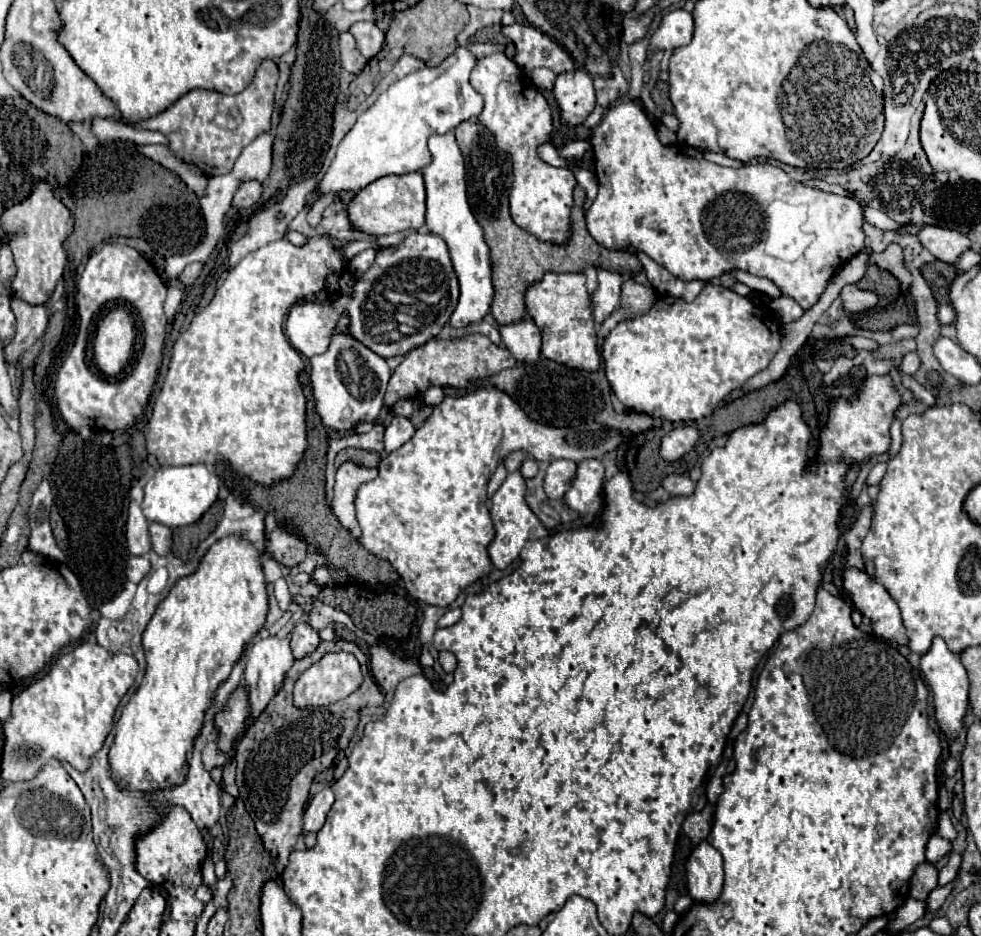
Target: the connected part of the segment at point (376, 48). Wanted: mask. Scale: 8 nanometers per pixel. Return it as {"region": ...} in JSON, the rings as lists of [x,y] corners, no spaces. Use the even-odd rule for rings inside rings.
{"region":[[[373,21],[355,23],[349,31],[357,39],[357,49],[365,59],[373,59],[385,45],[385,33]]]}

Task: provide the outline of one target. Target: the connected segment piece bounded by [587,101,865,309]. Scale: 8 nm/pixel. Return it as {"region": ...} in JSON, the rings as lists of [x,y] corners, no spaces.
{"region":[[[621,101],[615,107],[611,107],[611,111],[607,113],[607,117],[601,121],[601,125],[593,131],[593,151],[595,155],[595,171],[597,171],[597,181],[599,181],[599,193],[595,197],[595,201],[591,203],[589,211],[587,211],[587,229],[591,231],[593,239],[607,247],[607,249],[615,249],[615,251],[627,251],[629,247],[635,247],[637,251],[645,253],[647,257],[651,257],[655,263],[659,263],[661,267],[665,267],[667,271],[671,271],[675,277],[683,279],[683,281],[711,281],[715,277],[721,277],[723,273],[741,269],[741,271],[749,271],[751,275],[757,277],[767,277],[771,279],[779,289],[781,295],[795,299],[803,309],[811,309],[819,297],[823,295],[829,279],[853,257],[857,255],[863,245],[865,245],[865,235],[863,235],[863,211],[857,205],[857,201],[853,201],[851,197],[843,197],[843,195],[835,195],[835,193],[825,193],[821,189],[815,187],[807,187],[799,181],[793,181],[783,169],[773,167],[769,163],[765,165],[745,165],[741,169],[729,169],[729,167],[721,167],[715,165],[711,161],[707,161],[699,149],[683,145],[683,143],[675,143],[675,145],[663,145],[657,139],[655,127],[651,123],[651,119],[647,117],[647,113],[643,111],[643,107],[635,101]]]}

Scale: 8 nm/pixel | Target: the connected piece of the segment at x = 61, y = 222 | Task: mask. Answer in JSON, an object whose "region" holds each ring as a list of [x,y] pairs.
{"region":[[[39,179],[33,191],[21,203],[9,207],[3,213],[1,223],[3,223],[1,239],[9,237],[7,243],[15,255],[17,265],[17,277],[11,285],[13,293],[31,305],[45,303],[67,265],[67,251],[63,249],[63,243],[73,231],[71,211],[53,195],[53,187],[45,179]]]}

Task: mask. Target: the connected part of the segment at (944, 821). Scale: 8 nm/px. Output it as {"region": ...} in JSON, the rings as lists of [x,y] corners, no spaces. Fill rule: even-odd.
{"region":[[[941,812],[938,819],[938,825],[936,834],[939,834],[944,839],[954,840],[958,833],[954,830],[953,824],[950,820],[950,816],[947,812]]]}

